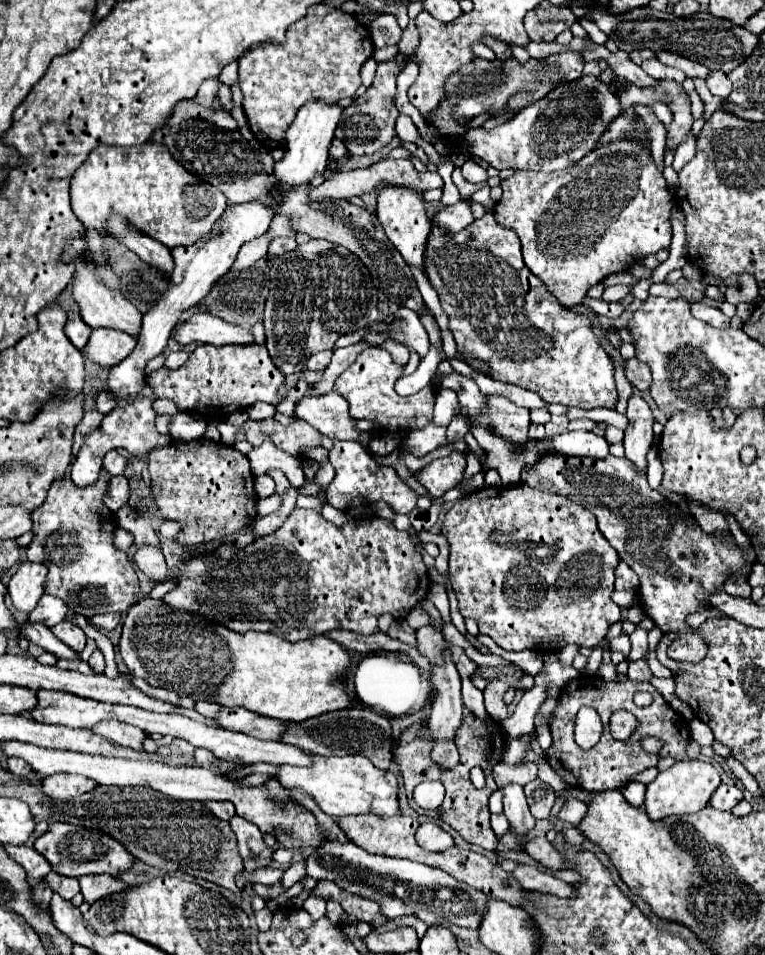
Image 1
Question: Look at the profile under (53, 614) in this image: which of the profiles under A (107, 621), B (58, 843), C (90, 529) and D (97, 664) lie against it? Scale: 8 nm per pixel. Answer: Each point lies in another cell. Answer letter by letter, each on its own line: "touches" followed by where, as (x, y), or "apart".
A: apart
B: apart
C: touches (59, 598)
D: apart

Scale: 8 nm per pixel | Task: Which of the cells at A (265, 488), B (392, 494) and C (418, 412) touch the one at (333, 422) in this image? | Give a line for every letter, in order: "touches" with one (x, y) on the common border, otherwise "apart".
A: apart
B: touches (344, 439)
C: touches (346, 402)

